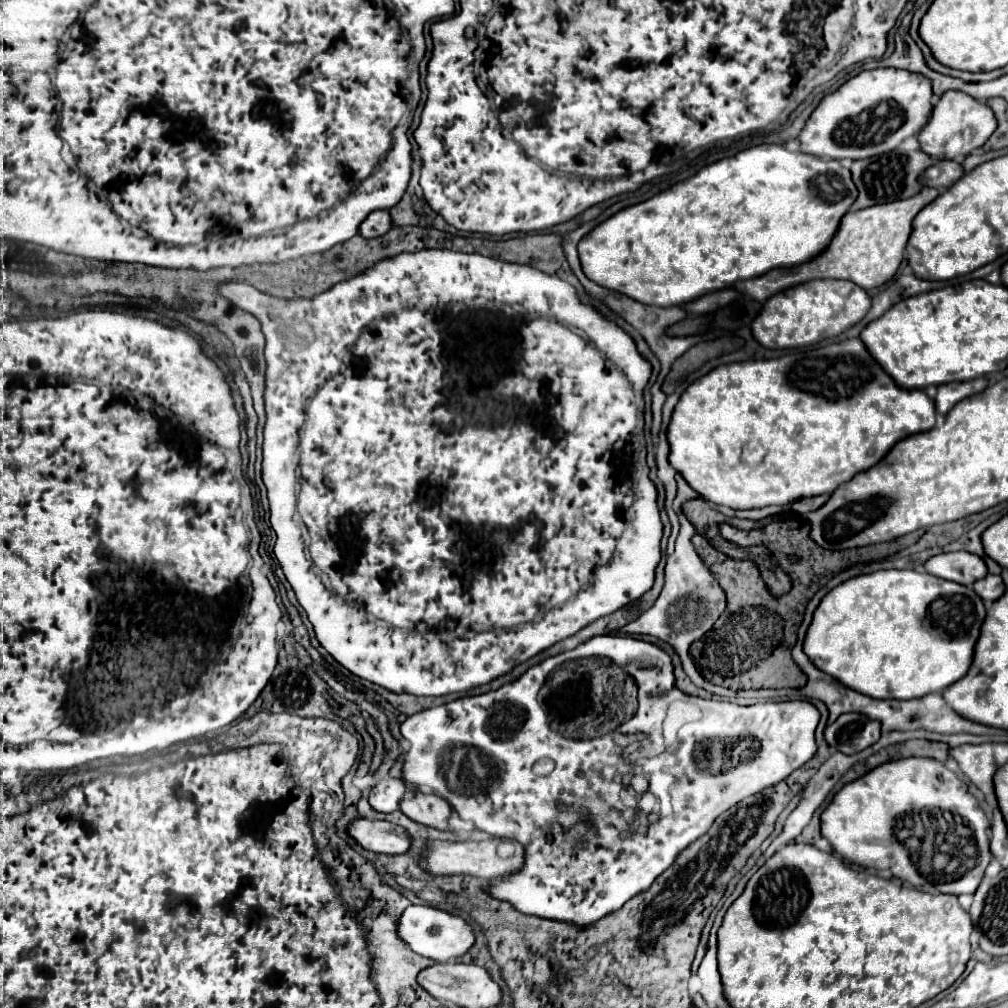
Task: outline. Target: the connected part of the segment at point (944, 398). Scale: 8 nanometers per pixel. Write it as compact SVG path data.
M977 378L977 380L969 380L969 382L951 382L951 384L941 384L937 388L937 398L935 398L935 406L939 414L947 414L959 400L971 396L971 394L979 394L987 388L987 380L985 378Z

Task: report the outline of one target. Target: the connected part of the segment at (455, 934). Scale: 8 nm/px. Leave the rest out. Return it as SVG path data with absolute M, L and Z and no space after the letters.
M411 904L399 918L399 936L403 942L411 946L413 952L431 958L435 962L447 962L453 956L463 956L475 942L475 932L471 924L457 916L449 914L445 910L427 906L427 904Z

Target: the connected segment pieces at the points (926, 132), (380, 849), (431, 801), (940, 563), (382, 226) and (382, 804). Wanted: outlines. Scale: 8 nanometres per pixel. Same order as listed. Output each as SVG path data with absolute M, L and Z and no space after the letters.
M951 90L937 98L933 114L927 126L919 134L919 144L921 144L921 150L935 160L965 158L973 150L981 148L989 140L989 136L995 132L995 128L997 128L997 120L993 110L987 104L975 100L973 96L967 96L965 92Z
M359 818L349 826L349 834L369 852L375 854L405 854L411 848L411 836L405 828L381 820Z
M415 792L413 798L401 802L401 810L405 812L407 818L413 822L419 822L423 826L441 830L441 832L451 832L453 828L449 826L449 814L451 806L445 798L441 796L429 796L423 792Z
M947 552L937 554L925 562L925 570L943 580L973 584L987 576L987 564L971 552Z
M377 210L377 212L371 212L365 218L365 222L359 228L359 234L363 238L379 238L379 236L387 234L391 228L393 228L393 222L391 222L389 212L387 210Z
M389 778L379 782L375 788L369 792L369 804L373 808L379 808L379 812L395 812L397 804L403 798L403 792L399 792L399 780Z

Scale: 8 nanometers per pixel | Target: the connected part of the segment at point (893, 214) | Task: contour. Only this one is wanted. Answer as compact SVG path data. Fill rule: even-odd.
M923 188L917 196L907 200L895 200L889 204L877 204L859 212L847 212L841 220L841 226L831 240L831 246L827 252L817 256L815 260L809 260L795 268L777 268L771 270L759 278L751 278L745 282L739 282L737 288L749 288L751 298L771 298L773 294L787 290L791 286L815 280L815 278L841 278L851 280L857 286L871 290L877 286L883 286L887 280L891 280L897 272L897 268L903 262L905 246L913 230L913 218L925 208L929 202L933 202L939 196L937 188Z

